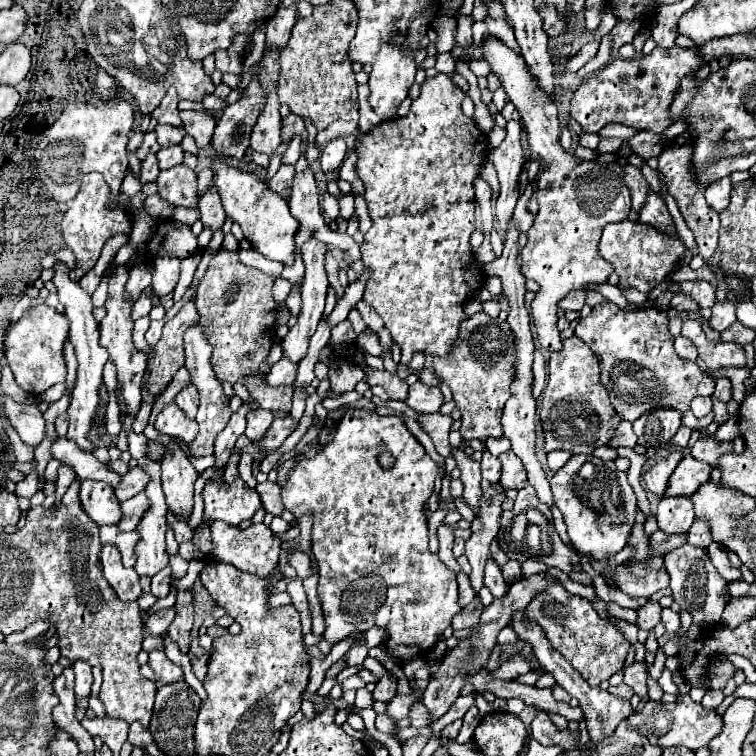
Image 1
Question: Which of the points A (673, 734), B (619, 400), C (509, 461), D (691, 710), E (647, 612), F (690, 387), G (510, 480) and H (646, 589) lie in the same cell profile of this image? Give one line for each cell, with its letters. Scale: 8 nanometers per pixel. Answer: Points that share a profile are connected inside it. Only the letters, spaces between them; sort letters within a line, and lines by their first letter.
A D
B F
C G
E
H

